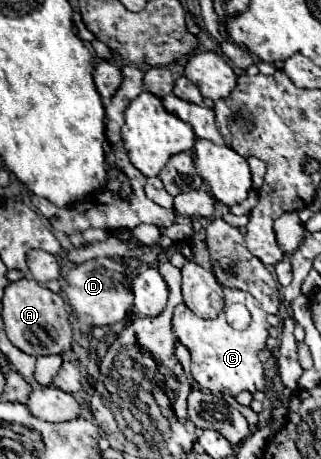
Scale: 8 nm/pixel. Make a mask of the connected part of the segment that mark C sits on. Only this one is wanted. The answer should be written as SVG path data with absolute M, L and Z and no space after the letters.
M224 287L224 297L226 297L226 305L232 303L244 303L252 315L250 325L244 331L236 331L228 325L226 315L220 313L216 319L204 321L200 317L196 317L184 303L180 303L174 309L174 319L172 319L172 331L176 335L176 339L188 347L190 355L192 355L192 377L194 381L202 387L208 389L212 393L222 393L222 395L232 395L236 397L242 391L248 393L256 393L256 391L264 391L266 389L266 377L264 377L264 365L258 359L258 353L266 347L266 339L268 339L268 313L262 309L262 305L250 295L244 293L240 289L230 289Z

